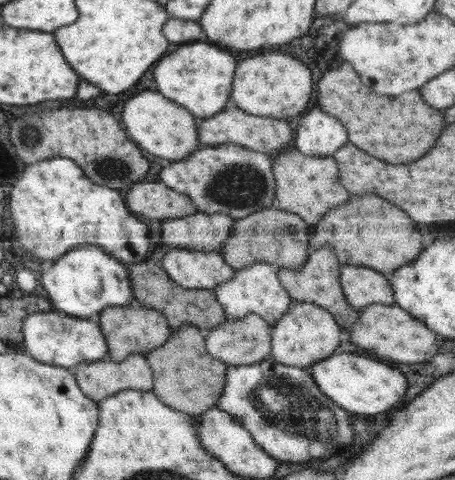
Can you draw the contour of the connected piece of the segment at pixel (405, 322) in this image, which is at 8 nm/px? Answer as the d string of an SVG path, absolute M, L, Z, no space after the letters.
M374 303L365 307L365 310L358 313L357 322L350 329L343 329L343 336L353 345L367 349L367 351L374 351L380 357L395 362L420 363L429 361L439 349L437 335L396 303L391 306Z

